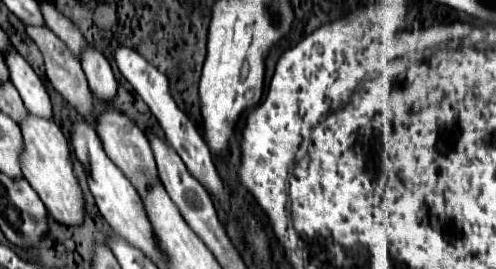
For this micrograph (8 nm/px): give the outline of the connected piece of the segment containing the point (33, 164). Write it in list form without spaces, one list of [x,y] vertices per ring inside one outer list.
[[[29,114],[25,122],[21,124],[23,140],[25,140],[25,152],[21,156],[21,166],[25,180],[33,186],[33,190],[43,200],[49,216],[63,224],[63,226],[81,226],[85,220],[85,198],[81,184],[73,172],[71,162],[71,144],[67,136],[61,132],[61,128],[53,120],[45,120],[39,116]]]

